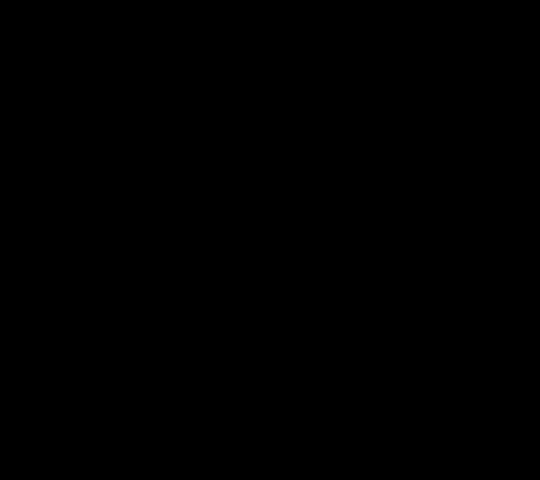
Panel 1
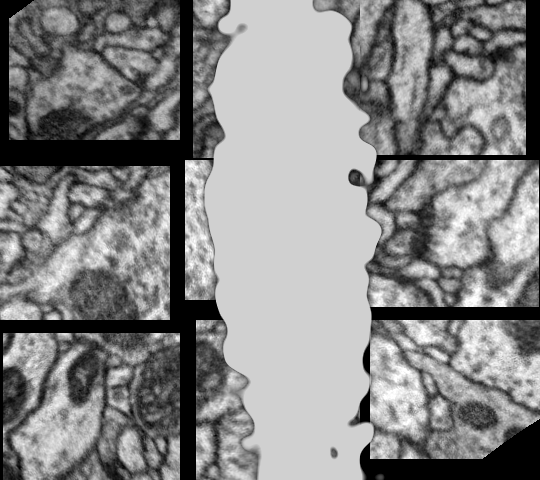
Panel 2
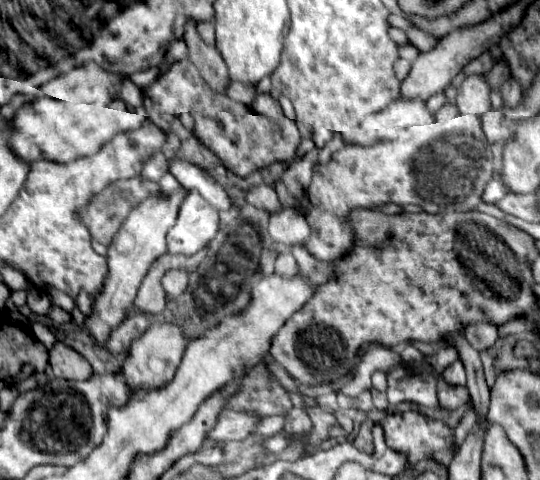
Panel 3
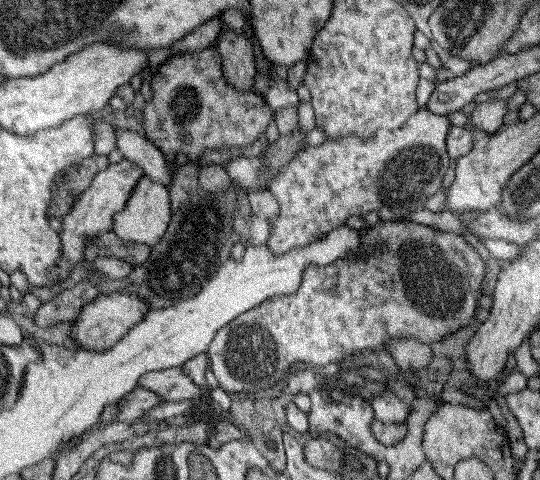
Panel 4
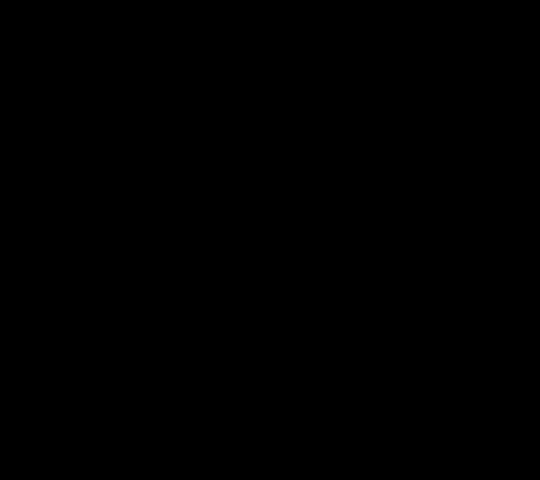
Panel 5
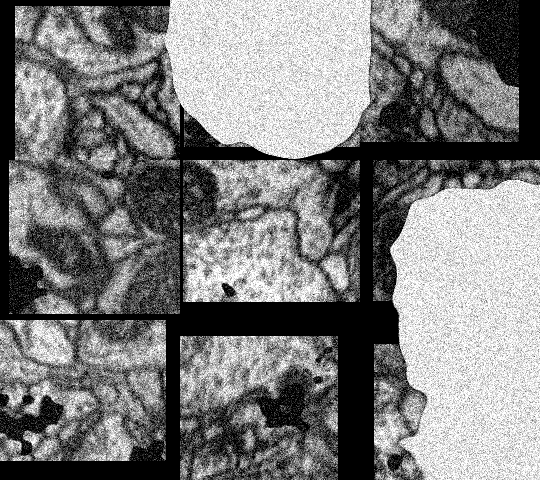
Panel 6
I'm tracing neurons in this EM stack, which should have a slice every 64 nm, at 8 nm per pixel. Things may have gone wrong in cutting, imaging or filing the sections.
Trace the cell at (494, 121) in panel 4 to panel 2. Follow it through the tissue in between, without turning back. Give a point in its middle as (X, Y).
(129, 454)

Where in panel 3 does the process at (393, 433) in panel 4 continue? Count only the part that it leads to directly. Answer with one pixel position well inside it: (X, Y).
(449, 397)

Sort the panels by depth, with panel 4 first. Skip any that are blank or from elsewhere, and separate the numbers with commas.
4, 3, 6, 2

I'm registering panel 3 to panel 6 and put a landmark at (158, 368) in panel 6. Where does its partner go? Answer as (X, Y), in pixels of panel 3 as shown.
(470, 329)

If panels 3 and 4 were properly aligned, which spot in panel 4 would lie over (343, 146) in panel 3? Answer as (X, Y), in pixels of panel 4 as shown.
(314, 147)

